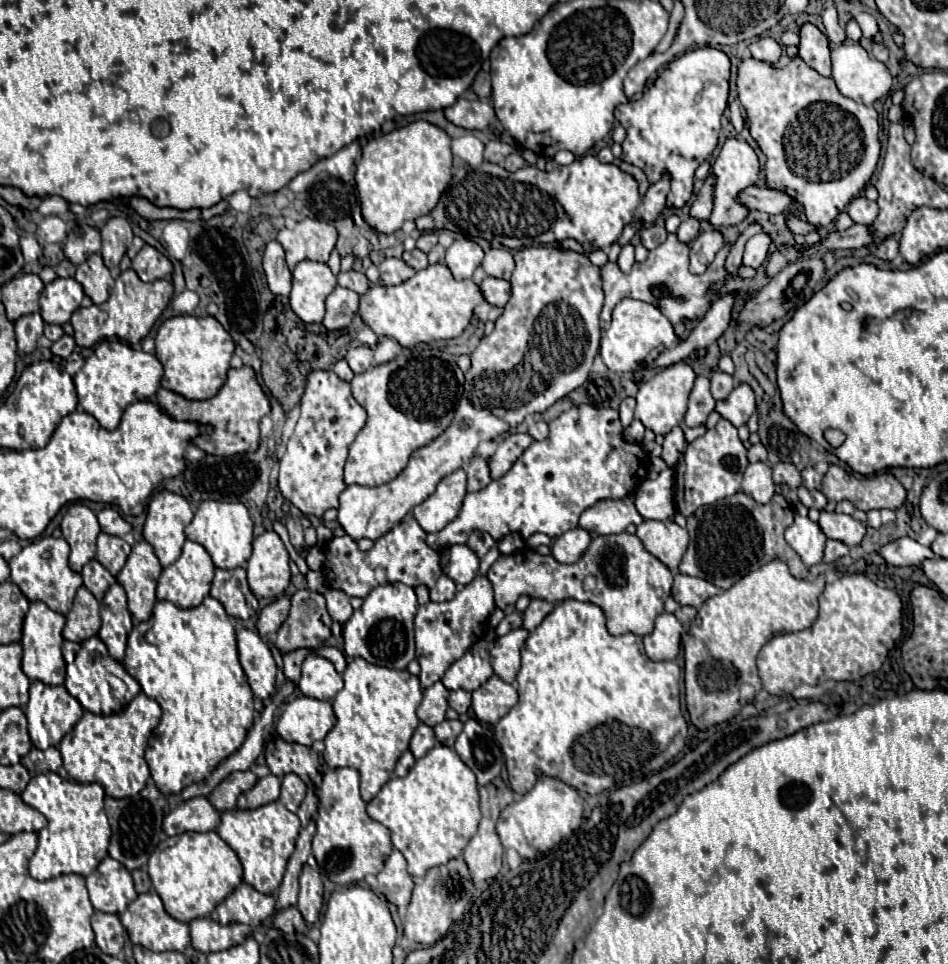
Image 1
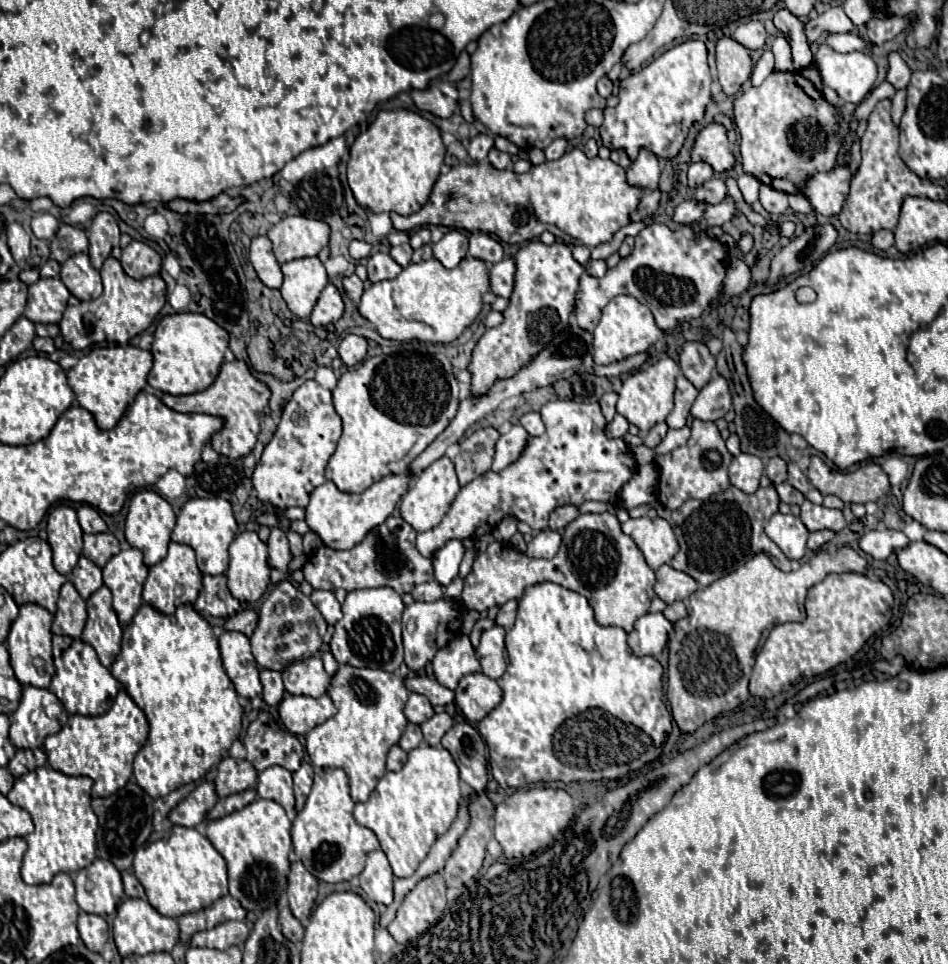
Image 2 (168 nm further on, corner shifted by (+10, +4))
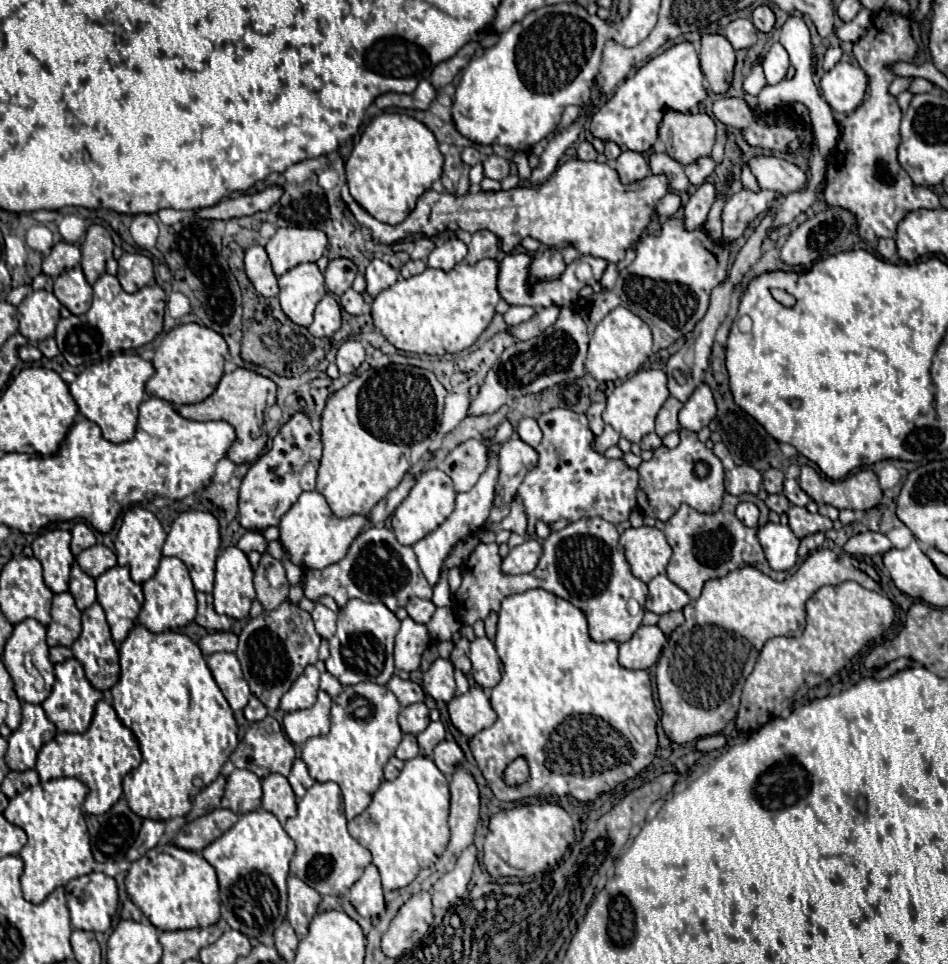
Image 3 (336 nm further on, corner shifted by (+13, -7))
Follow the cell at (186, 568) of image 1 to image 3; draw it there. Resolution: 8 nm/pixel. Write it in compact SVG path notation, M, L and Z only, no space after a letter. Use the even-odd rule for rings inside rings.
M162 558L158 572L142 584L144 590L144 606L140 610L138 622L146 626L150 632L166 632L166 630L178 630L182 626L188 626L196 616L196 596L192 588L192 580L188 576L188 570L184 568L184 562L178 558Z

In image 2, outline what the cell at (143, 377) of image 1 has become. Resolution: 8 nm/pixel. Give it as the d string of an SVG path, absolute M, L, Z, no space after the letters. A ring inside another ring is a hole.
M131 344L93 347L79 363L67 371L69 387L73 389L79 405L87 409L99 429L111 429L117 425L129 403L143 391L147 385L147 375L151 371L153 357L149 351L143 351Z

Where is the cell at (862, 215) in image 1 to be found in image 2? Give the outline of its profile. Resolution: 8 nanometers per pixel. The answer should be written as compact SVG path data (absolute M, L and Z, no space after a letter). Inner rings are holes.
M835 167L831 173L817 173L811 177L803 195L811 201L817 213L833 217L843 211L845 199L849 195L849 181L851 171L845 167Z

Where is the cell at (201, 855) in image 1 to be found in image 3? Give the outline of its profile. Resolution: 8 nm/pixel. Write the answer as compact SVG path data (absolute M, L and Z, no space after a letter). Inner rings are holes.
M162 844L148 850L140 860L130 864L130 870L126 876L126 890L130 900L142 910L142 914L156 930L208 928L220 920L220 890L218 890L216 872L198 852L188 852L172 844Z

